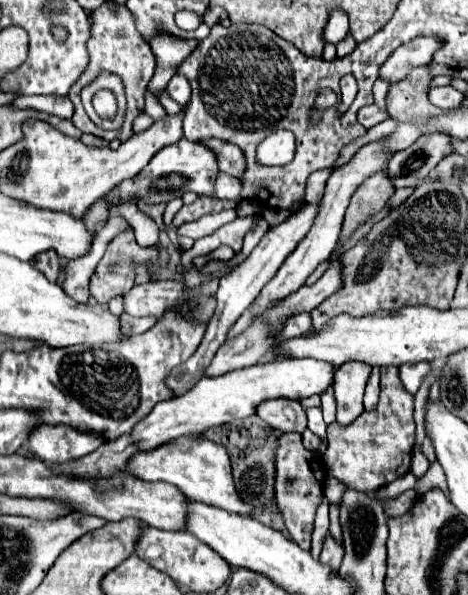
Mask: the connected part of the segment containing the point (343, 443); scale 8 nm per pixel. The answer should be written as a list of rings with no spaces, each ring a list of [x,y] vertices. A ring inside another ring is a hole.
[[[381,367],[381,395],[373,411],[364,411],[349,427],[331,423],[327,427],[327,451],[323,455],[329,475],[343,485],[371,493],[403,477],[411,469],[411,449],[415,443],[413,395],[403,389],[397,367]]]

